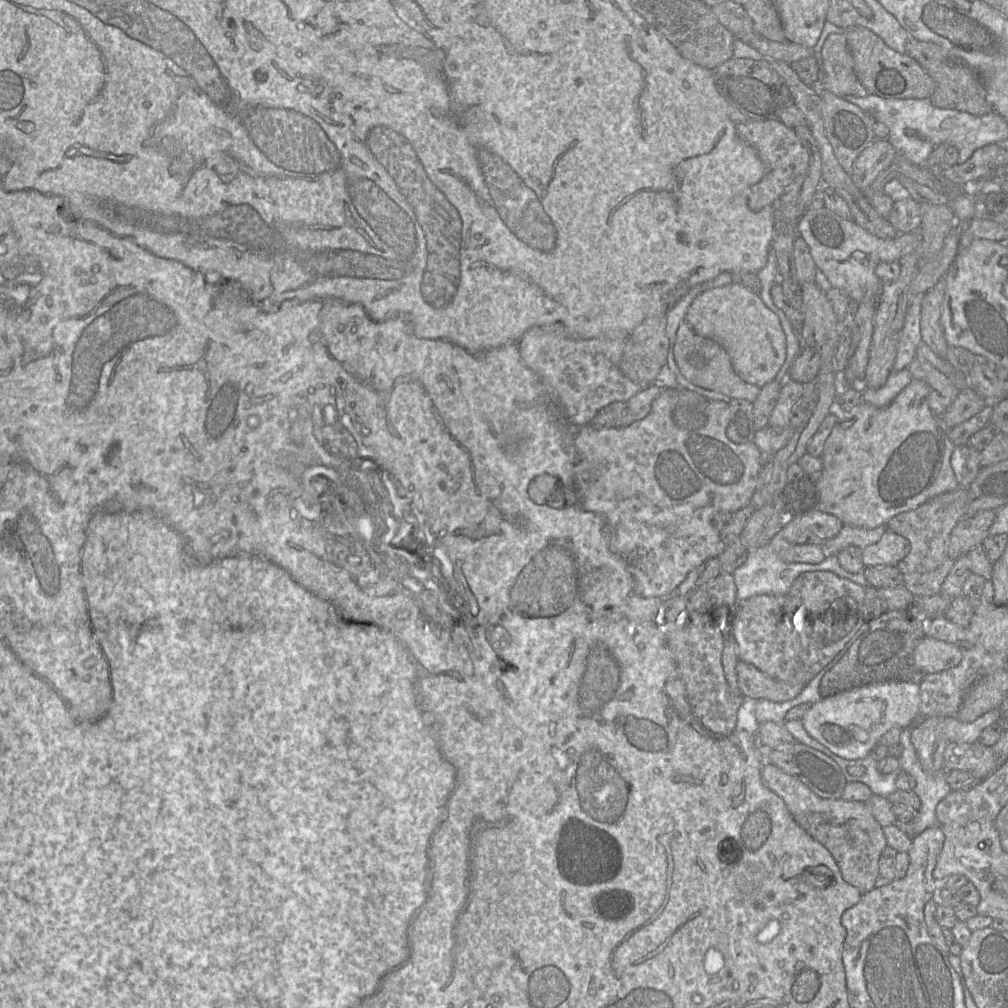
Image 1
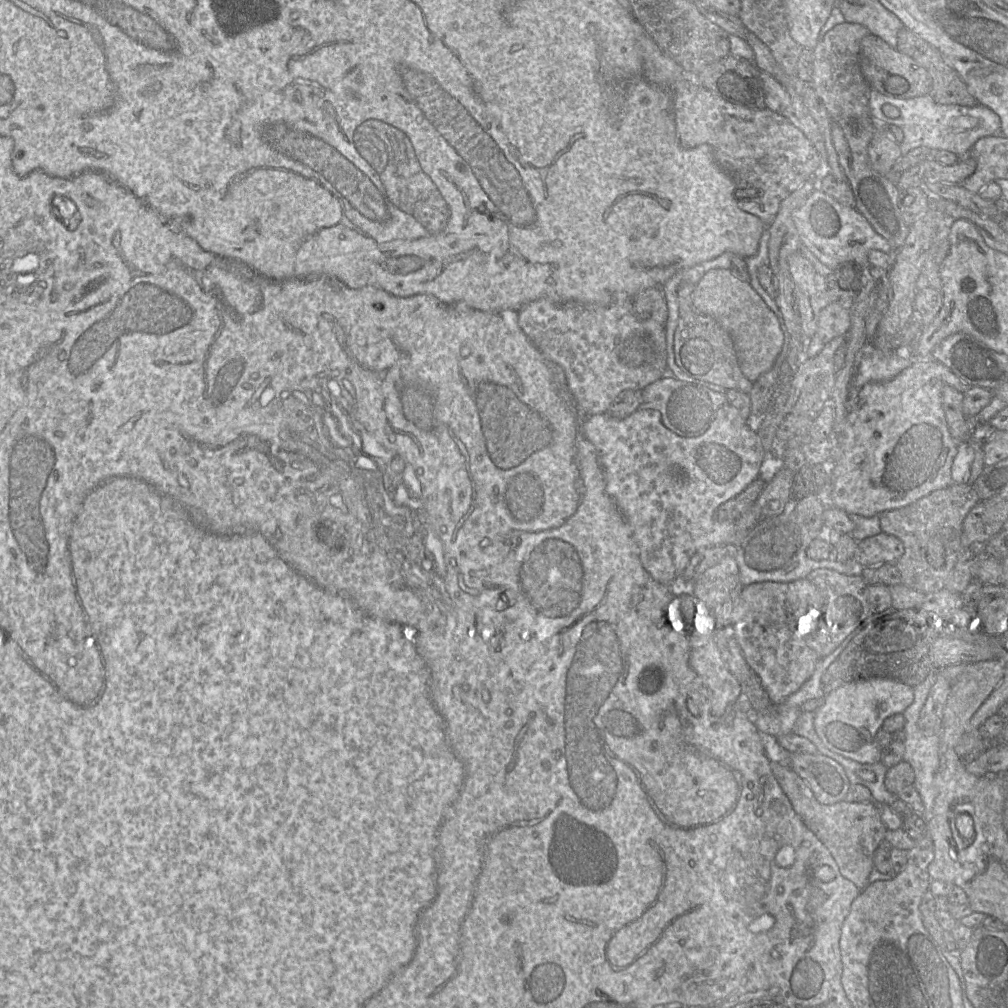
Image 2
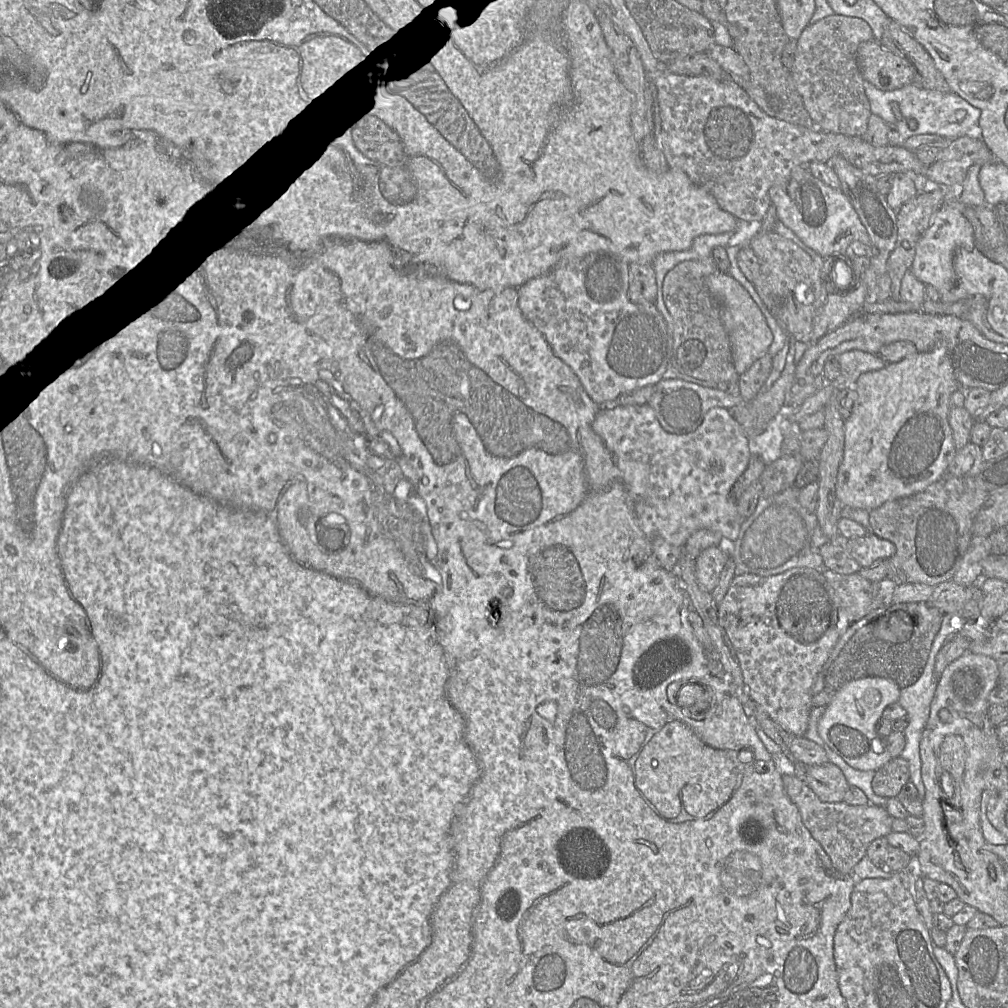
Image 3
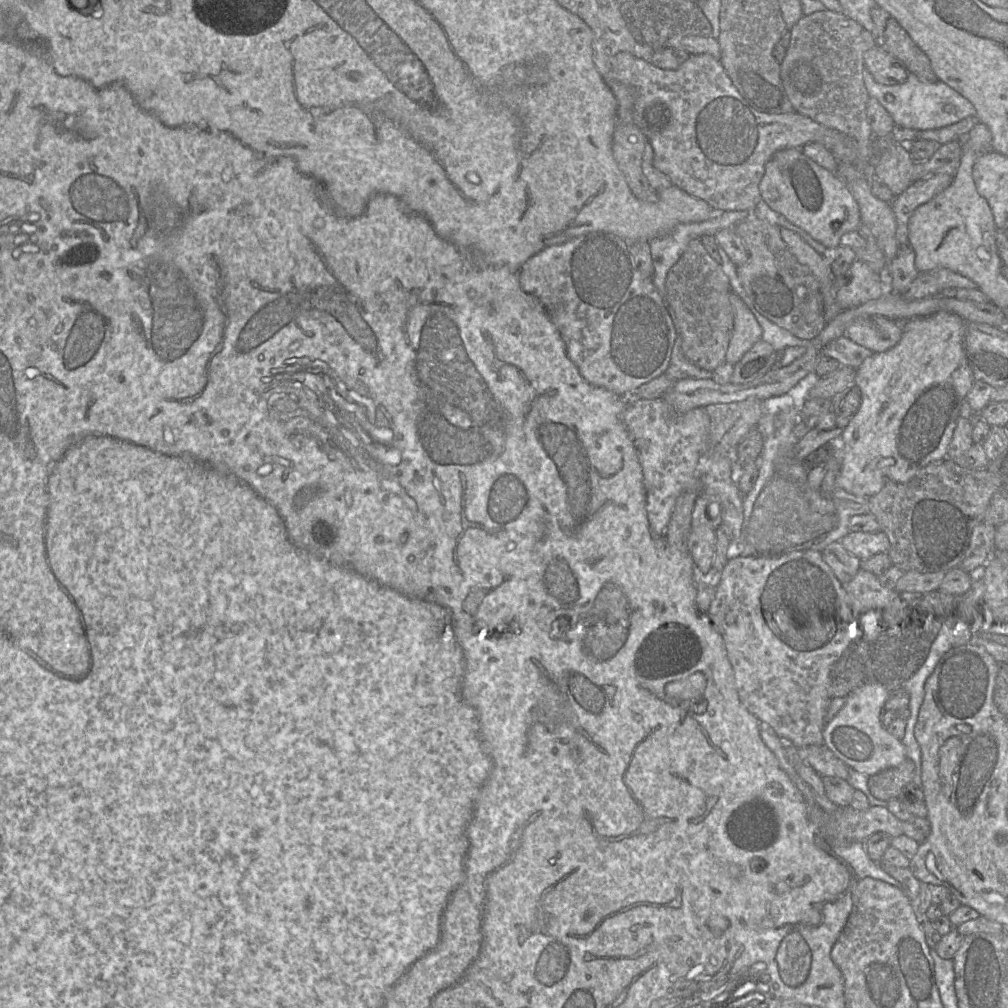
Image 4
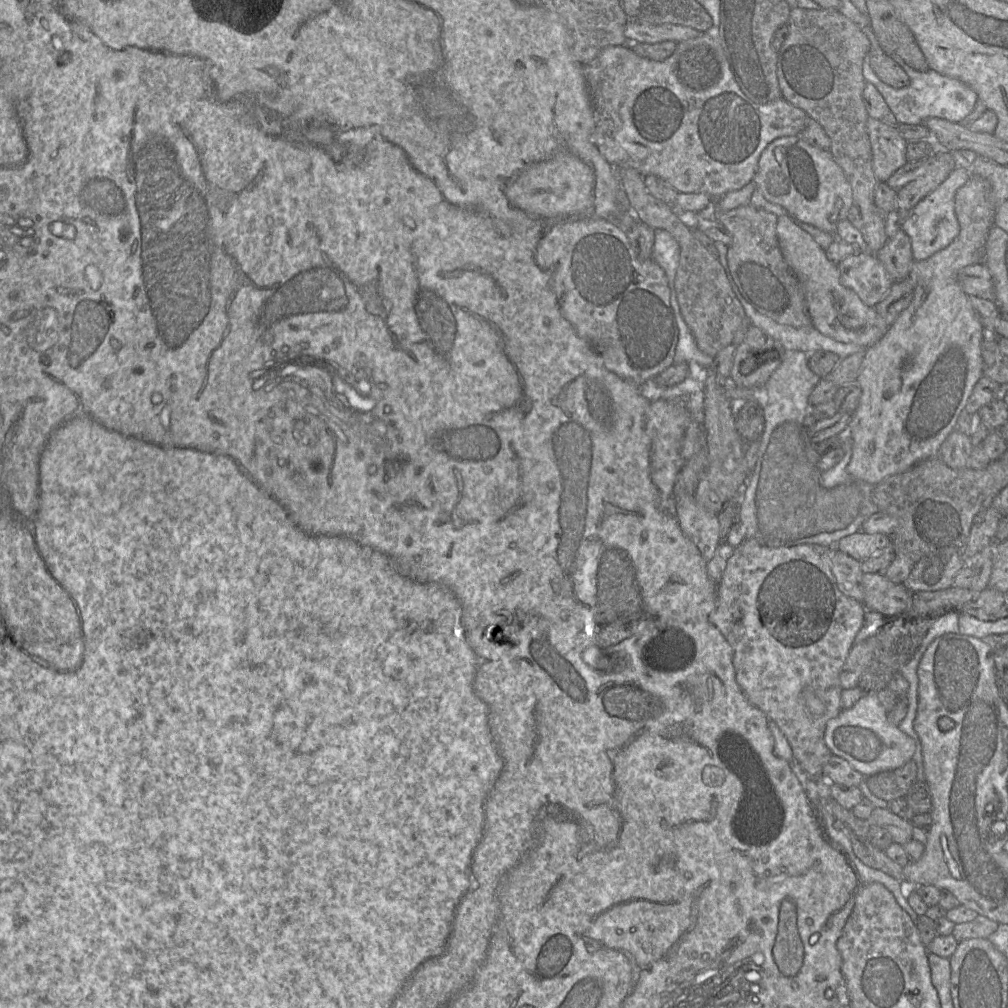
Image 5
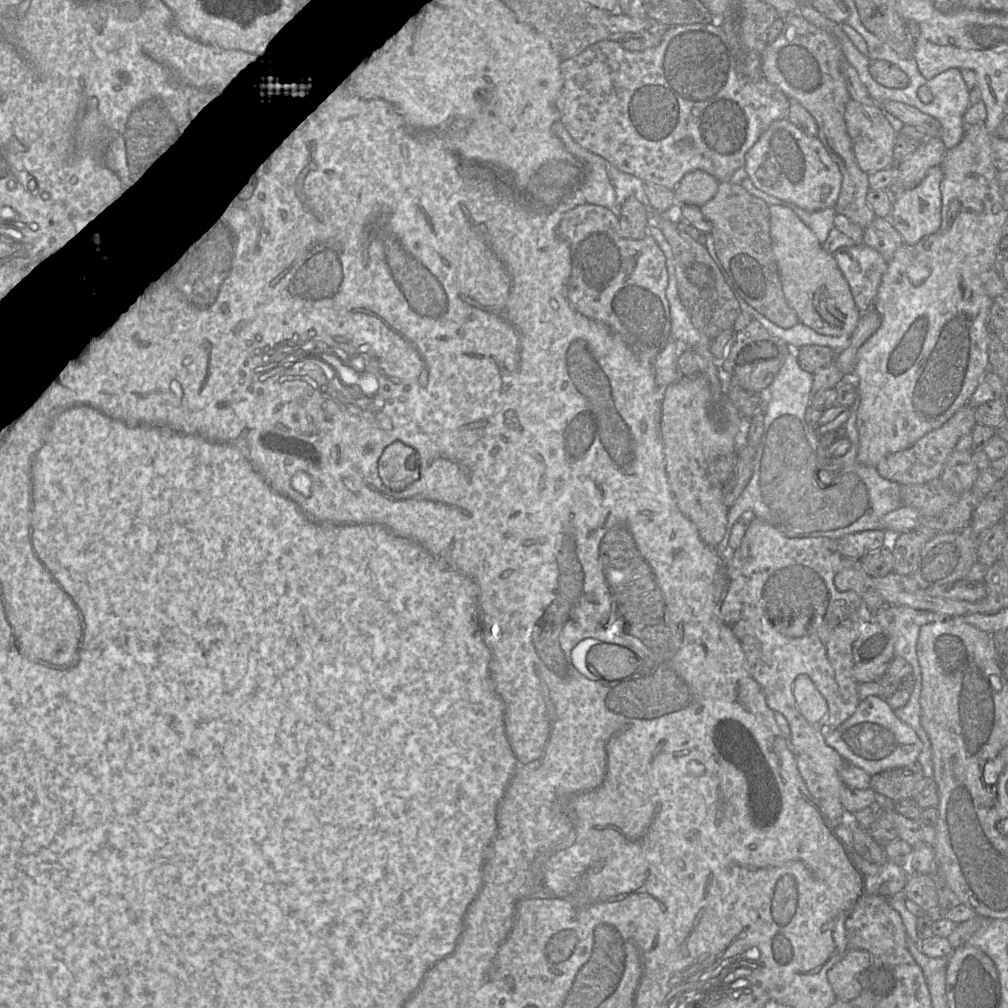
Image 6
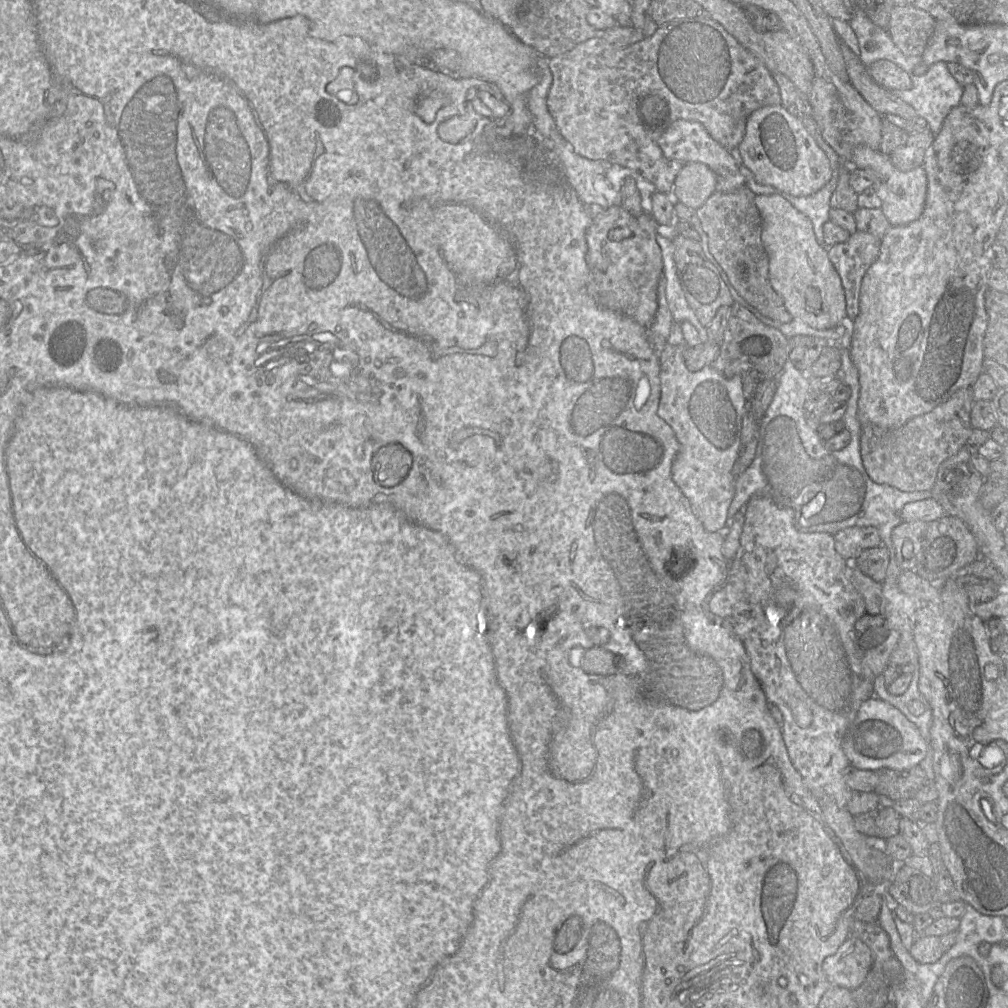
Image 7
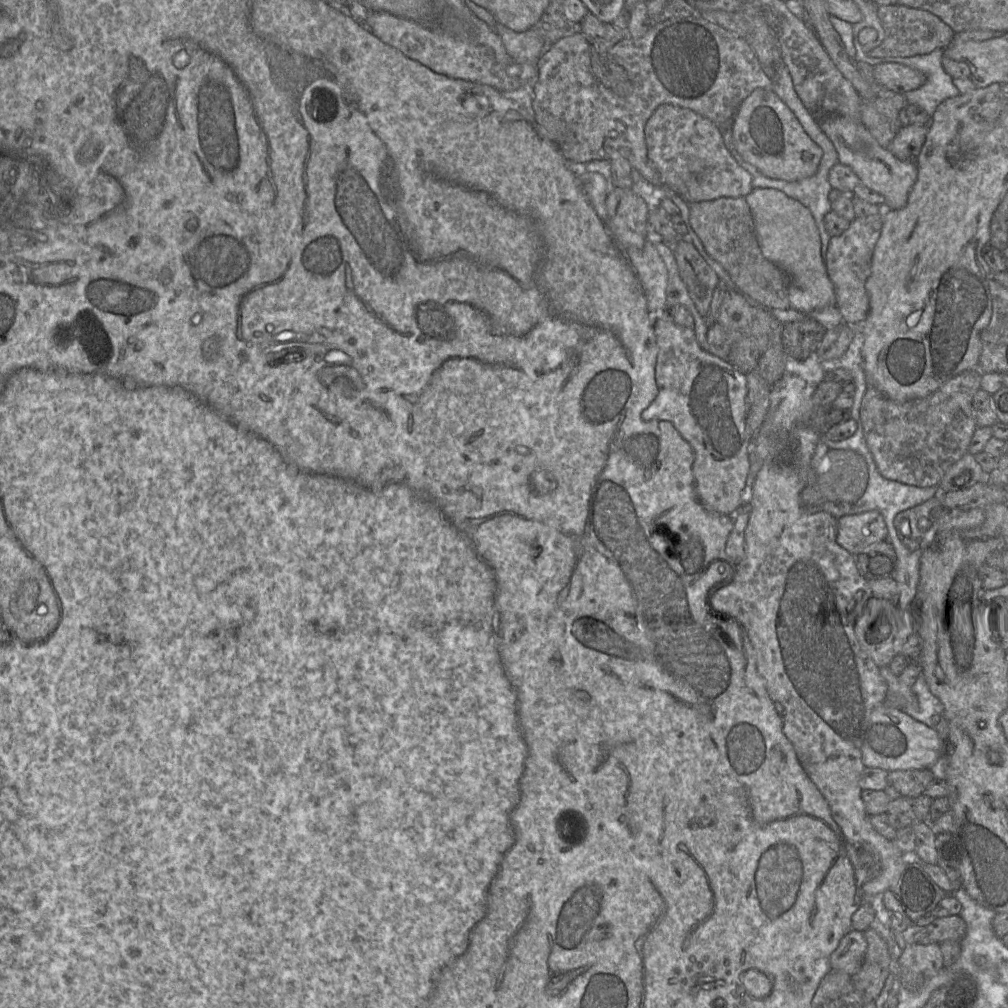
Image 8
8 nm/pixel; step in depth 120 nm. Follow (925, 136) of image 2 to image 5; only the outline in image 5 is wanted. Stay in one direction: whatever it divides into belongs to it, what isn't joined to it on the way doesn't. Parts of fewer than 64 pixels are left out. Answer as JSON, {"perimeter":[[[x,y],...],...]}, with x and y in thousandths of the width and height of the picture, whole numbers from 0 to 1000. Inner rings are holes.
{"perimeter":[[[862,53],[858,56],[856,62],[856,75],[858,79],[866,83],[876,95],[891,123],[916,123],[919,118],[925,116],[938,118],[945,122],[952,122],[966,108],[970,95],[964,87],[954,80],[934,74],[924,68],[921,68],[919,71],[910,70],[900,64],[892,56],[883,56],[897,68],[901,74],[903,78],[902,85],[888,88],[875,81],[864,67],[864,55],[862,55]],[[899,96],[905,96],[907,98],[906,106],[901,107],[897,103],[897,97]]]}

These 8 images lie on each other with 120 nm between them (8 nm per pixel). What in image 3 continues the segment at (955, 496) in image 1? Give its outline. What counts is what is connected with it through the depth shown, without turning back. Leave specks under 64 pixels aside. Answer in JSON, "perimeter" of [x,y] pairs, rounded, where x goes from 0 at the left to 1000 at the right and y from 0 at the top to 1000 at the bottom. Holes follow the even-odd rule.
{"perimeter":[[[939,468],[914,488],[881,497],[862,506],[864,529],[882,536],[889,543],[888,550],[882,554],[892,578],[913,578],[930,581],[944,574],[965,533],[964,523],[967,513],[980,493],[970,472],[951,473]]]}

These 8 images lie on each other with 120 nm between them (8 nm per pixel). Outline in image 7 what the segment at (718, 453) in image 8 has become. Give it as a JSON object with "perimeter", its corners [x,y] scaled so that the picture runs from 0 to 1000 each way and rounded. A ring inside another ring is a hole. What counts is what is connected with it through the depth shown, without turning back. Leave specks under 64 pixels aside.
{"perimeter":[[[661,340],[653,350],[655,360],[656,392],[652,412],[669,428],[674,438],[674,446],[667,461],[667,474],[682,494],[688,509],[702,528],[715,528],[722,514],[722,506],[729,491],[730,474],[727,463],[730,459],[735,436],[736,415],[743,408],[743,399],[737,388],[734,372],[720,375],[706,362],[694,368],[686,369],[679,357],[679,342]]]}

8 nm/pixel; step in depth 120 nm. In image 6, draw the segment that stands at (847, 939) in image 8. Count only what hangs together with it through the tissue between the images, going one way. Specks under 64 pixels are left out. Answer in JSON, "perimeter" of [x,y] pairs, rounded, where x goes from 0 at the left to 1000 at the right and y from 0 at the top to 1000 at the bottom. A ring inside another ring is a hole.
{"perimeter":[[[840,941],[836,949],[820,964],[829,991],[842,994],[854,985],[852,971],[863,955],[864,947],[860,943]]]}

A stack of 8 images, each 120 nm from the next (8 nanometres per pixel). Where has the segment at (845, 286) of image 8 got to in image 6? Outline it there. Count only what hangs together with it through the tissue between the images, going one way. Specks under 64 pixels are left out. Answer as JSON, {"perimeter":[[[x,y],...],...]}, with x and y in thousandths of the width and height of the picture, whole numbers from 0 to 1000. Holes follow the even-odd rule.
{"perimeter":[[[856,240],[832,246],[827,255],[842,282],[850,307],[858,310],[865,305],[881,261]]]}

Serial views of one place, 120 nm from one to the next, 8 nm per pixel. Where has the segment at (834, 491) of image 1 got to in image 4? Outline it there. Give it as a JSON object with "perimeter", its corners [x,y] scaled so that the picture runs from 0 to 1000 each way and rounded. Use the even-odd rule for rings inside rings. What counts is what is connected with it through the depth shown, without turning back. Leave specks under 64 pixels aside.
{"perimeter":[[[931,309],[895,321],[893,338],[878,349],[866,350],[849,367],[848,381],[854,389],[850,409],[837,420],[834,430],[836,456],[829,483],[850,492],[864,493],[880,479],[904,476],[921,460],[938,454],[953,402],[967,376],[956,345],[958,320],[949,312]]]}

